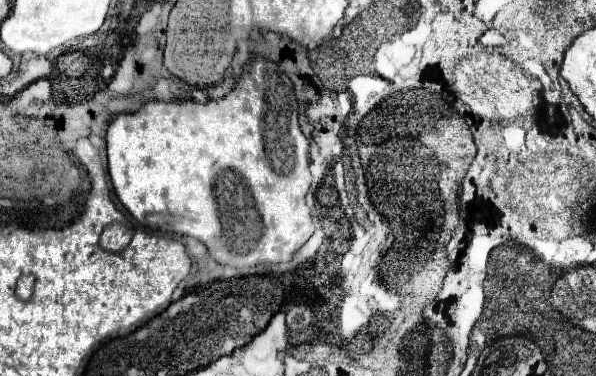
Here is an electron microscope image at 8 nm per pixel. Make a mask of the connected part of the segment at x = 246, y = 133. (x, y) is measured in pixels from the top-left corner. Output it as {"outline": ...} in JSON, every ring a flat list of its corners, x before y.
{"outline":[[265,57,253,59,251,65,245,67,245,73,241,79,237,79,235,89,223,97,221,101,209,101,209,103,195,103,195,101,183,101,183,103,165,103,165,101,151,101,147,103,139,113,135,115,117,115,115,121,107,129,107,155,109,155,109,175,115,187,115,193,123,207,145,227,159,229,163,233,177,233,177,235,189,235,199,239,209,255,221,263,231,267,255,267,261,263,283,263,291,261,293,255,309,241,309,237,315,231,311,209,307,207,307,193,311,185,311,173,309,173,309,141,301,133,299,121,297,121,297,99,291,89,291,79,281,71,281,67]]}

